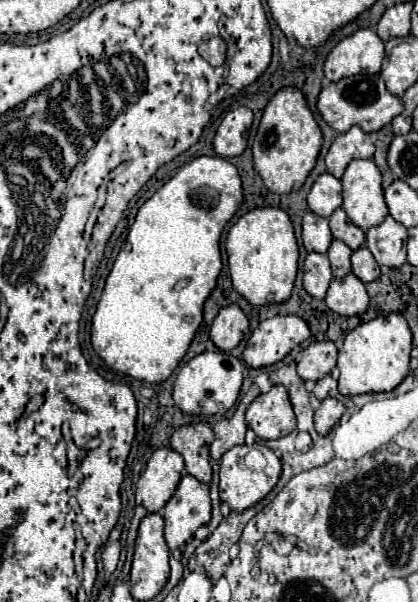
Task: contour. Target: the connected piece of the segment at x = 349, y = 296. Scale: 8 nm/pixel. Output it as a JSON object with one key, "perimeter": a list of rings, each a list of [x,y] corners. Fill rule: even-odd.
{"perimeter":[[[349,273],[341,279],[331,281],[325,303],[337,315],[361,315],[369,307],[369,295],[365,291],[365,285],[353,273]]]}

